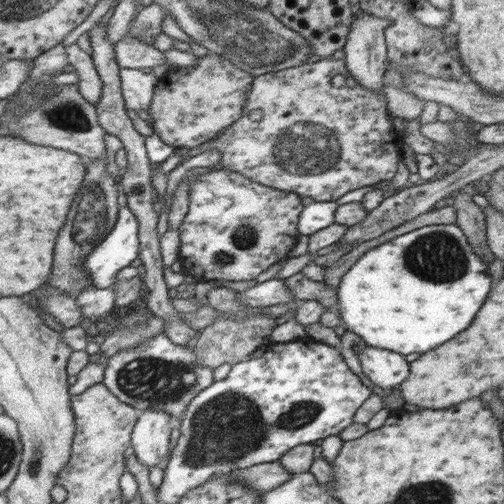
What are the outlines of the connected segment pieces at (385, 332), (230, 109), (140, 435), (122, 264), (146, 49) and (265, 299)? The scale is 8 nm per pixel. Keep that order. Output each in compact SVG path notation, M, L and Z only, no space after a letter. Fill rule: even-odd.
M434 224L390 239L388 242L382 243L376 246L376 248L368 250L363 256L360 256L360 259L356 260L356 263L342 276L337 286L336 296L338 296L338 304L335 309L340 313L341 324L345 327L345 330L358 334L366 345L388 349L404 356L413 352L425 353L441 344L449 342L449 340L464 332L472 324L480 307L486 302L488 294L491 292L491 282L488 265L472 250L472 246L470 246L470 242L462 233L462 230L455 224Z
M216 53L198 58L196 66L178 67L175 70L166 71L163 76L157 78L154 99L148 112L154 121L151 125L154 133L158 133L160 139L166 144L178 149L181 147L194 149L200 147L203 142L215 139L222 129L228 129L241 118L253 79L249 72Z
M146 409L138 417L131 436L131 447L134 449L138 461L148 466L160 466L164 457L168 457L170 434L172 434L172 415L158 409Z
M119 207L113 230L82 262L84 276L88 273L98 288L108 288L116 282L116 274L139 258L138 224L129 207Z
M124 34L124 38L115 43L115 54L119 68L152 69L154 66L168 64L162 51L142 40L131 39L130 34Z
M278 278L256 283L251 288L243 292L237 292L237 294L236 300L242 306L252 306L254 308L297 302L294 300L294 296L290 294L290 290L286 288L284 280Z

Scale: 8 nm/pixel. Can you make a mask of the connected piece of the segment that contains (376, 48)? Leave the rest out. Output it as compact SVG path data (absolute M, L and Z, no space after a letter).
M361 11L356 17L351 15L350 31L348 31L348 40L343 46L344 62L350 75L365 88L372 89L377 94L383 94L384 73L386 71L387 44L385 43L384 28L387 27L387 21L368 13Z

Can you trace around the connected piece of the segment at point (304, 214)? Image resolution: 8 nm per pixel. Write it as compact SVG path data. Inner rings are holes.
M313 201L302 209L298 222L299 235L311 236L334 223L336 201Z

